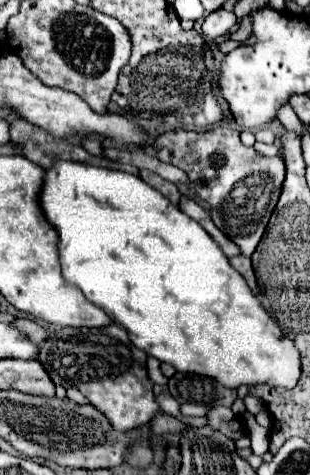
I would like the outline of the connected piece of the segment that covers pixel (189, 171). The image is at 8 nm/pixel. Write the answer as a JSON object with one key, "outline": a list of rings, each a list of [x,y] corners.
{"outline":[[[229,126],[207,132],[167,132],[153,142],[153,150],[161,162],[175,164],[189,176],[189,182],[177,184],[179,192],[187,198],[203,198],[211,206],[213,224],[249,258],[257,248],[281,194],[285,178],[281,156],[265,158],[257,154],[255,148],[245,146],[239,132]]]}

